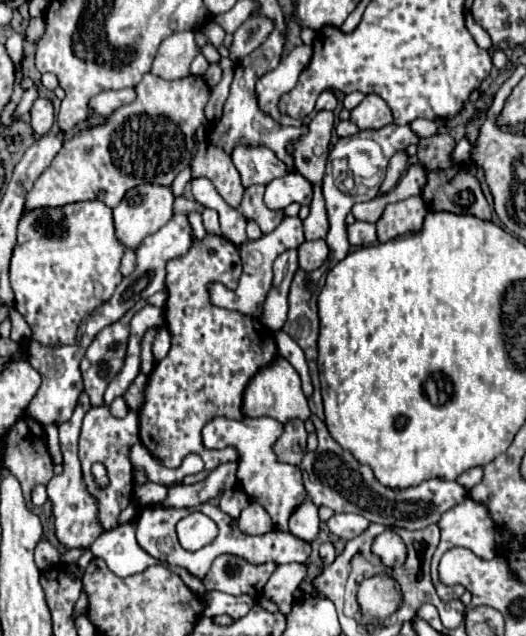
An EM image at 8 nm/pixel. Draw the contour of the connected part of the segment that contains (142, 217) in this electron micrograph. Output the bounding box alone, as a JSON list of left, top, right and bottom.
[113,183,173,249]

